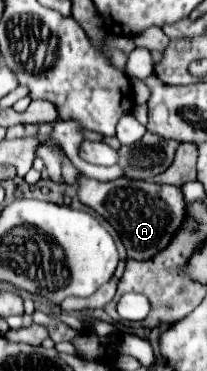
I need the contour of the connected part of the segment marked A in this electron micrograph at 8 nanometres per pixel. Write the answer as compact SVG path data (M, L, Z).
M82 176L78 196L82 204L96 210L118 232L128 260L154 258L158 250L164 250L168 246L170 238L174 238L174 230L178 230L178 226L182 226L182 218L186 218L186 200L182 198L180 186L128 178L100 182Z

